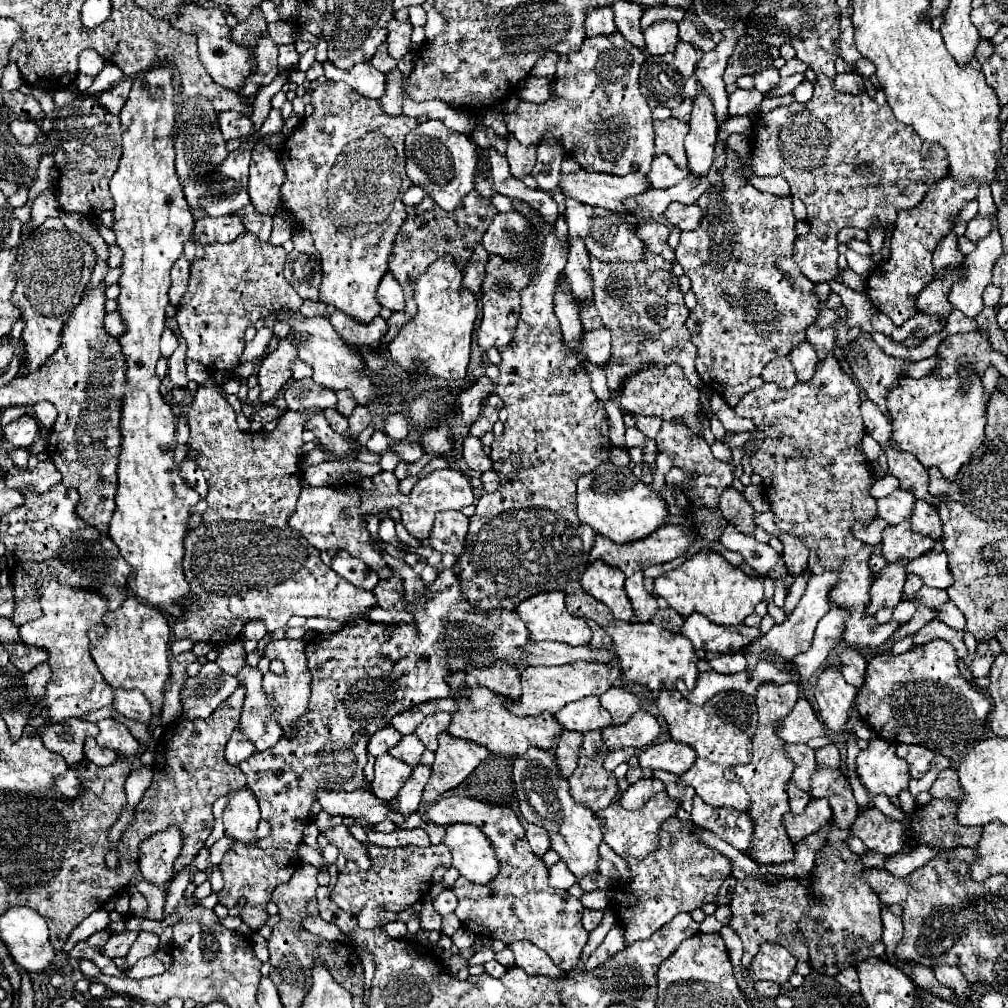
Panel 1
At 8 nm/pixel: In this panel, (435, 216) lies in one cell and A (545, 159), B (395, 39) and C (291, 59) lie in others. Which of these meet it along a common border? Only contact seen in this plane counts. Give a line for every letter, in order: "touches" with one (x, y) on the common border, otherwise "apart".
A: apart
B: apart
C: apart

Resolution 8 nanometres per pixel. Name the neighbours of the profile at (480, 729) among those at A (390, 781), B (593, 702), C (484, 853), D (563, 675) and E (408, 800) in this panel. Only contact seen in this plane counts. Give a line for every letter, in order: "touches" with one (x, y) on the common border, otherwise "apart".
A: apart
B: touches (558, 722)
C: apart
D: touches (526, 715)
E: apart

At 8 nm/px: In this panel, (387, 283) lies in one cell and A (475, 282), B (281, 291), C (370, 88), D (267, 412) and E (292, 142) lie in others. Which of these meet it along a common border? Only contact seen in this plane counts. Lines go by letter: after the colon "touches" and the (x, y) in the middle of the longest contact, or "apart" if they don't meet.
A: apart
B: apart
C: apart
D: apart
E: touches (376, 291)

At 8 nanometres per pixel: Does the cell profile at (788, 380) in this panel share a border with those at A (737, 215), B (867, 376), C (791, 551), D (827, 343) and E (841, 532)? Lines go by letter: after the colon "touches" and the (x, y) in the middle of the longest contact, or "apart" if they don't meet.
A: touches (767, 363)
B: apart
C: apart
D: apart
E: touches (778, 385)

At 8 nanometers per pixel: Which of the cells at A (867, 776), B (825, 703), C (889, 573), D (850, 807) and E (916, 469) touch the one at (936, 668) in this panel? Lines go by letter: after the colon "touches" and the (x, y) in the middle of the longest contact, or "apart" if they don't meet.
A: touches (885, 739)
B: touches (854, 699)
C: apart
D: apart
E: apart

